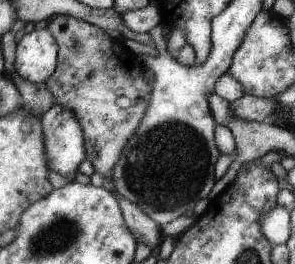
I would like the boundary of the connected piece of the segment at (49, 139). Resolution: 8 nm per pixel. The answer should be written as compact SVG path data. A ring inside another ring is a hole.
M54 103L39 117L47 167L62 176L75 176L78 164L85 159L84 137L75 114L65 106Z

